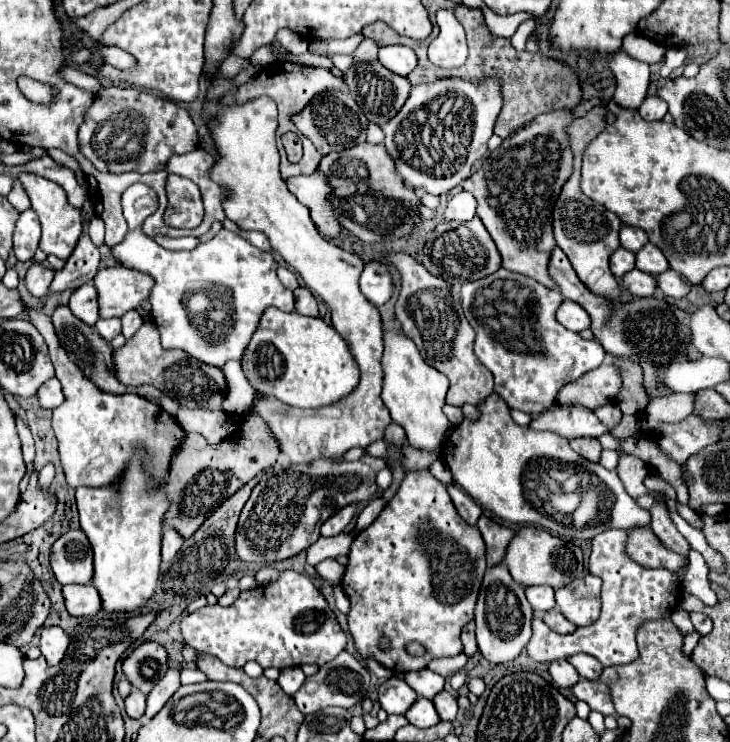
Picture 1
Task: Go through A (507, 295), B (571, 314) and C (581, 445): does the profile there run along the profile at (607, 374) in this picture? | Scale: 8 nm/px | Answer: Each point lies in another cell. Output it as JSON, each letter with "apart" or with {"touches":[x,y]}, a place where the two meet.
{"A":{"touches":[574,380]},"B":"apart","C":"apart"}

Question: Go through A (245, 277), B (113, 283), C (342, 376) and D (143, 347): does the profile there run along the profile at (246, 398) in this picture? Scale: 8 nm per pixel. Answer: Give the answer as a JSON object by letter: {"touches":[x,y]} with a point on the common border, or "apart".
{"A":{"touches":[229,359]},"B":"apart","C":{"touches":[247,378]},"D":{"touches":[226,386]}}

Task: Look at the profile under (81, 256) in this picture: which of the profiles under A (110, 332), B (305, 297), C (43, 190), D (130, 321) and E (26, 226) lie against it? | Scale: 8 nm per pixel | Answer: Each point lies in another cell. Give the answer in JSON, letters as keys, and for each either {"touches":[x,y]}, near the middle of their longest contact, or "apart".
{"A":"apart","B":"apart","C":{"touches":[75,246]},"D":"apart","E":"apart"}

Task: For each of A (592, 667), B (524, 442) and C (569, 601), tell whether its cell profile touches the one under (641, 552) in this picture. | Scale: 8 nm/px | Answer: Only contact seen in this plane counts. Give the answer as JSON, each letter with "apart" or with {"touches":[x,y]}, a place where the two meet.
{"A":"apart","B":{"touches":[637,527]},"C":"apart"}

